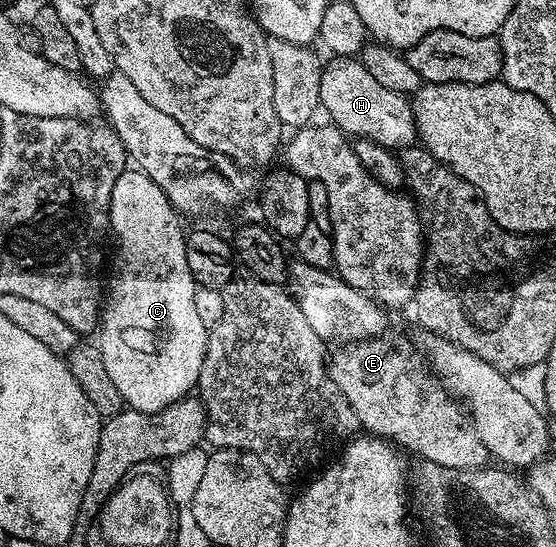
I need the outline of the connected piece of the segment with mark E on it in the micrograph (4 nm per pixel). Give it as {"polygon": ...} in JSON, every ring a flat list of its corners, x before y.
{"polygon":[[385,334,375,339,359,339,357,343,345,343,337,346,327,360,328,376,336,388,346,397,354,409,361,428,373,437,387,439,405,452,413,451,425,463,437,463,459,471,479,471,490,463,486,445,478,437,472,416,457,400,449,395,428,366,423,351,415,342,411,343,404,335]]}

